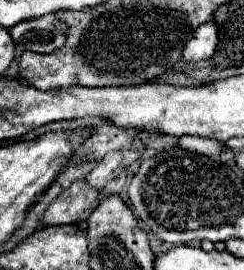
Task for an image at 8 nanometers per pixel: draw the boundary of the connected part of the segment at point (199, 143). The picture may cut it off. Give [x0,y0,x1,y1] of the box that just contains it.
[179,135,223,159]

